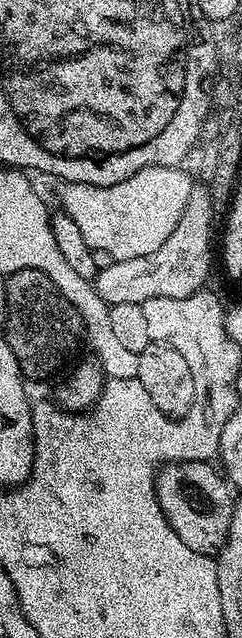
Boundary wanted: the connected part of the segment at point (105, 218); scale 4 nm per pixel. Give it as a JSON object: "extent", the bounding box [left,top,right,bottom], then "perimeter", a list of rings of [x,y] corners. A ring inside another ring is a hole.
{"extent":[58,166,196,260],"perimeter":[[[181,166],[145,167],[132,173],[132,177],[107,187],[63,182],[58,191],[58,199],[62,202],[59,204],[61,210],[76,221],[80,237],[84,237],[91,251],[105,249],[112,253],[114,260],[144,257],[156,253],[156,249],[172,237],[172,229],[176,229],[180,221],[184,205],[188,205],[188,197],[196,183],[182,170]]]}

